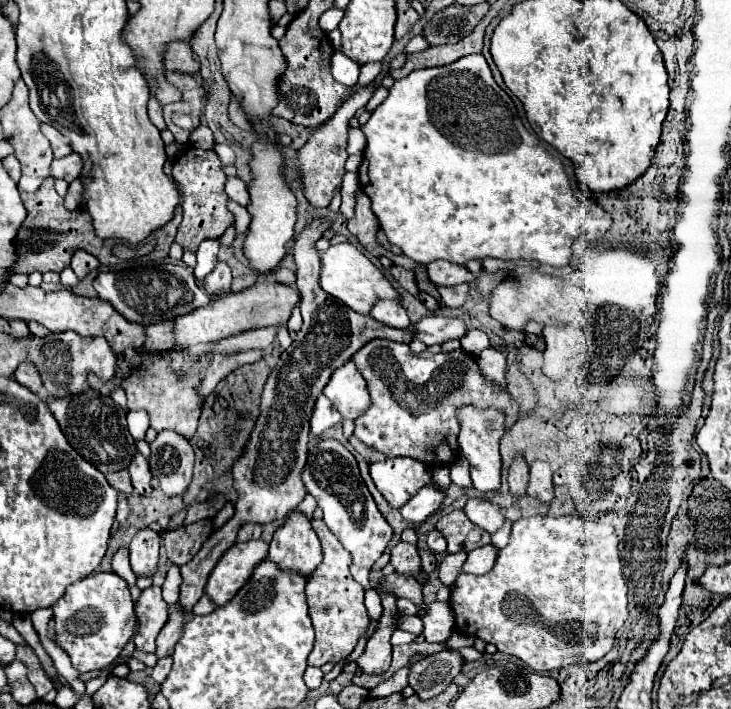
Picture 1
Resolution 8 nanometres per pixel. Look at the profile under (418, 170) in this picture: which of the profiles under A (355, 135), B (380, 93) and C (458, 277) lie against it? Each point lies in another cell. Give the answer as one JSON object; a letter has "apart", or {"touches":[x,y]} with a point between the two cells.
{"A":{"touches":[365,140]},"B":{"touches":[381,102]},"C":{"touches":[447,261]}}

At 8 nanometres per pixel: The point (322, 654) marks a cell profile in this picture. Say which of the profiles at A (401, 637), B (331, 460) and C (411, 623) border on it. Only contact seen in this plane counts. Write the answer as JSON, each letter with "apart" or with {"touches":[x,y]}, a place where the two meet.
{"A":"apart","B":{"touches":[346,550]},"C":"apart"}

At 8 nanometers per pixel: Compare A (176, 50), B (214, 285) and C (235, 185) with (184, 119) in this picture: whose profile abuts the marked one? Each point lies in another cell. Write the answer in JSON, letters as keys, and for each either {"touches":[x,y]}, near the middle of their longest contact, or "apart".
{"A":{"touches":[182,73]},"B":"apart","C":"apart"}

